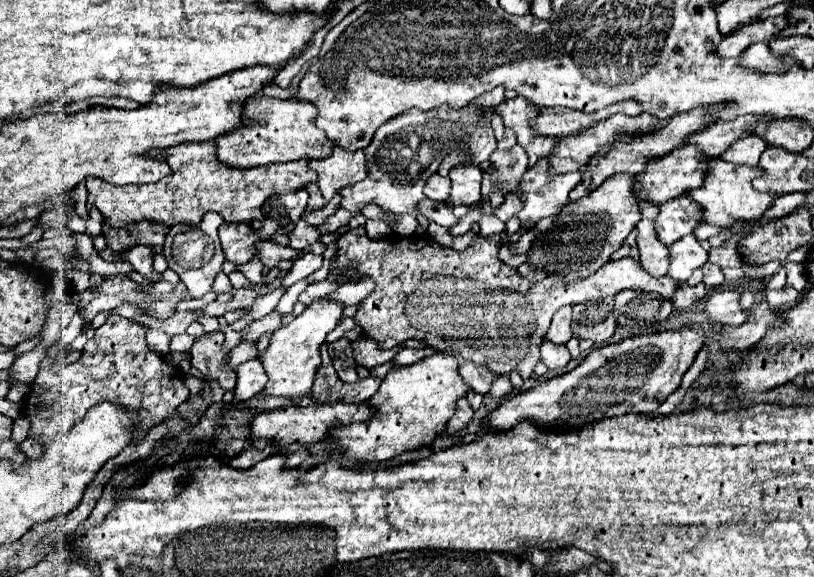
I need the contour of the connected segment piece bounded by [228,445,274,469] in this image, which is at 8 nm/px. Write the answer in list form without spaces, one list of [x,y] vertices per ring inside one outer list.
[[[250,445],[245,451],[243,450],[237,457],[228,460],[229,466],[237,469],[248,469],[257,462],[264,460],[272,455],[274,450],[266,446],[259,450],[253,445]]]

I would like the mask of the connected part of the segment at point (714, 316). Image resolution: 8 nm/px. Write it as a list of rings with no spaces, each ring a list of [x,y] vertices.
[[[715,290],[703,310],[711,322],[721,326],[741,326],[747,320],[747,312],[739,310],[737,290]]]

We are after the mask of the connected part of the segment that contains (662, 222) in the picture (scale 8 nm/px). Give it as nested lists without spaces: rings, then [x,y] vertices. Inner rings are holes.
[[[677,196],[675,200],[659,204],[659,216],[655,218],[655,230],[657,238],[671,246],[679,238],[691,234],[699,226],[699,216],[695,204],[691,204],[691,198]]]

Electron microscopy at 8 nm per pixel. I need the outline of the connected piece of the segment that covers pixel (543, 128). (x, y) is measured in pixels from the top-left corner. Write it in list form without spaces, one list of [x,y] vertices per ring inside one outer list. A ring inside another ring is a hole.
[[[633,100],[627,102],[619,102],[607,108],[601,108],[597,112],[573,112],[569,108],[545,108],[541,110],[533,120],[531,120],[531,130],[535,132],[535,136],[567,136],[571,132],[589,128],[591,124],[595,124],[597,120],[609,118],[613,114],[627,114],[627,116],[639,116],[643,112],[643,108],[639,108],[639,104],[635,104]]]

